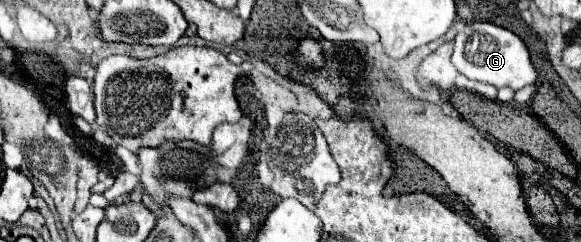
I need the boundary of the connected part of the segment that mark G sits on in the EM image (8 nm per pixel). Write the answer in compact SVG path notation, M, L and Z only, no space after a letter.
M466 23L464 29L456 33L452 65L468 79L494 85L497 89L510 87L518 91L526 85L534 85L536 81L536 71L532 67L530 53L524 41L512 31L494 23Z

